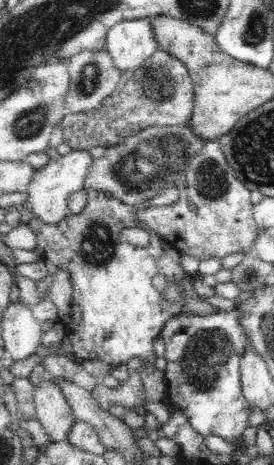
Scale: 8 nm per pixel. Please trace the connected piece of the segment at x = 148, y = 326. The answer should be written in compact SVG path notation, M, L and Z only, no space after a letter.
M174 184L135 208L124 205L118 199L109 198L105 193L89 190L86 209L78 215L69 213L54 227L34 218L30 219L27 225L36 233L37 247L44 252L45 260L56 266L64 265L65 270L69 271L72 276L72 321L70 321L70 325L64 324L64 329L65 334L69 336L73 353L84 360L102 360L110 367L127 364L133 357L140 357L144 363L139 367L139 372L144 383L145 397L149 401L162 401L165 397L163 371L155 367L157 356L152 346L153 341L161 332L166 321L172 315L178 315L182 311L180 307L172 305L160 296L160 293L152 285L152 279L155 275L162 274L169 281L177 283L188 281L190 274L180 264L181 253L166 241L157 240L152 235L153 240L145 248L136 248L128 242L123 242L121 234L124 229L142 227L140 222L136 222L138 209L172 205L178 199L179 190Z

